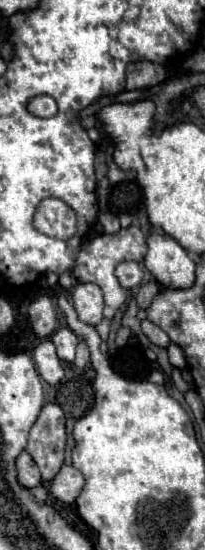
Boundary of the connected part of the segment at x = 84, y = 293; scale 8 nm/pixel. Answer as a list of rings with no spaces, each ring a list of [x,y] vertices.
[[[77,284],[71,290],[71,300],[73,306],[79,314],[79,320],[97,326],[103,320],[103,290],[97,284]]]

